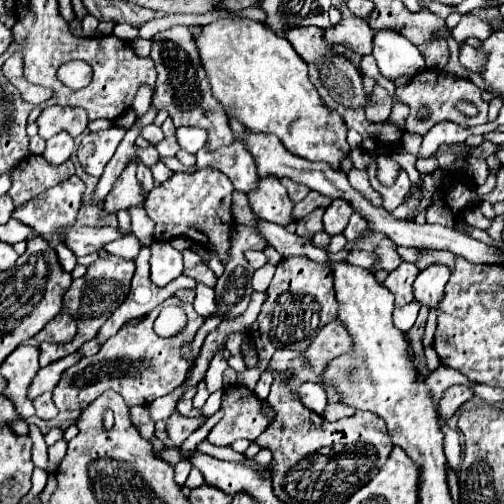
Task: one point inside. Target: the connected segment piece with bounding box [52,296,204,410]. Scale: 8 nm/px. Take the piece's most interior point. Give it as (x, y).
(142, 366)

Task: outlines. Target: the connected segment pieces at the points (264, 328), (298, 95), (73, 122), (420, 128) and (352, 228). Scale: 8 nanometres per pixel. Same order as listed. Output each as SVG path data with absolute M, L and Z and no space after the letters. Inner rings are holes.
M290 256L276 266L276 274L268 288L268 298L262 304L258 320L250 326L250 338L258 350L258 364L250 370L248 382L256 384L258 376L266 370L274 350L292 348L304 352L310 340L332 320L336 320L338 304L332 288L332 270L328 264L310 260L308 256Z
M234 14L200 26L194 40L210 80L212 96L230 116L238 116L254 132L276 134L294 156L310 162L322 160L332 168L340 168L340 162L350 154L344 120L338 112L324 106L308 78L306 62L284 36L270 32L262 22Z
M58 106L44 108L36 122L38 122L38 134L44 140L52 138L60 130L68 130L72 136L78 136L88 126L88 118L82 108L58 108Z
M424 70L412 78L412 82L408 86L402 86L402 88L396 88L396 96L398 100L402 100L404 104L408 104L410 107L410 116L406 120L406 130L414 130L414 132L420 132L420 134L426 134L436 122L442 122L442 120L454 120L458 124L472 124L472 126L478 126L478 124L486 124L486 114L488 114L488 104L482 100L482 90L468 78L446 78L440 70ZM460 100L466 100L470 104L474 104L478 108L478 114L476 116L464 116L460 114L460 110L456 108L456 104ZM426 107L429 110L429 116L418 119L417 113L422 108Z
M354 212L354 214L350 216L350 222L348 222L346 230L344 230L344 236L346 236L348 240L354 240L364 228L366 228L366 220L362 220L362 216L358 216L358 212Z

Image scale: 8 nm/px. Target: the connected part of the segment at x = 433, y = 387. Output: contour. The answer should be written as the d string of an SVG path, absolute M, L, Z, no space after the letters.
M438 366L434 372L430 372L430 374L426 376L424 382L426 382L428 390L432 392L432 402L434 402L434 406L438 406L438 402L440 402L440 398L442 398L442 394L444 394L446 388L454 385L469 386L471 384L471 381L466 378L464 374L454 372L452 368L446 368L446 366Z

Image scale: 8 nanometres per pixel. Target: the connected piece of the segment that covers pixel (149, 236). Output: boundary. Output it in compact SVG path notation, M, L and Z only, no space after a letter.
M130 208L132 232L138 236L142 246L150 246L154 242L154 222L146 216L144 208Z

